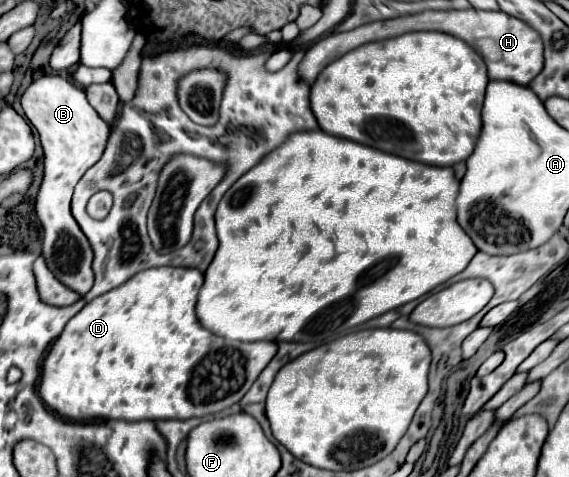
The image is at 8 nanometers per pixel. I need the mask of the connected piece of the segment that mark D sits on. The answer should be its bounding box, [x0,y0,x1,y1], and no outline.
[40,267,276,423]

